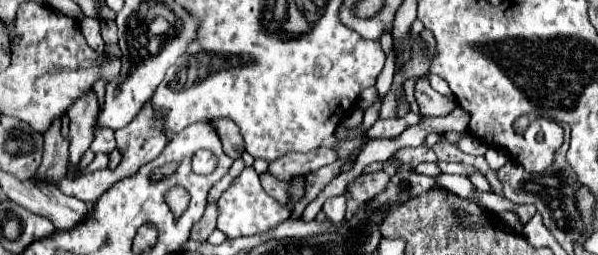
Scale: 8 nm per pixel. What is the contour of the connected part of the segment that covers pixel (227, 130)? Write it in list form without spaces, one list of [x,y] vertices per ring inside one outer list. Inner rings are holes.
[[[217,119],[217,121],[211,121],[211,125],[223,143],[223,151],[229,157],[239,159],[243,155],[243,141],[241,141],[241,133],[237,125],[233,125],[233,121],[229,119]]]

